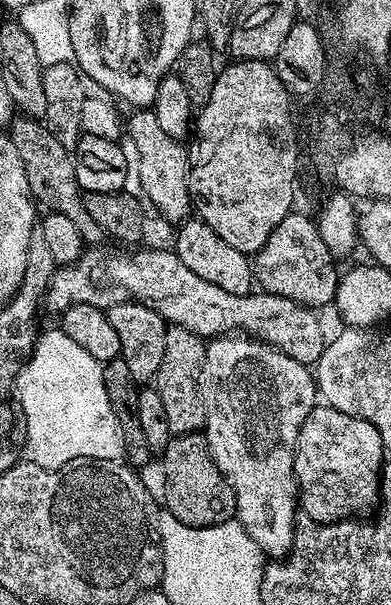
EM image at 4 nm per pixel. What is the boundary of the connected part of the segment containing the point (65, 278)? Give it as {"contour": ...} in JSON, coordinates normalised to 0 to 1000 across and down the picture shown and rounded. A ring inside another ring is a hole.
{"contour":[[[261,410],[212,412],[187,440],[141,445],[113,494],[120,514],[128,511],[138,522],[156,522],[176,506],[194,502],[235,502],[235,509],[276,514],[292,504],[350,499],[394,511],[427,536],[481,542],[481,549],[501,549],[522,562],[616,549],[701,572],[780,605],[801,607],[818,595],[839,559],[824,554],[824,539],[803,521],[811,517],[795,507],[678,483],[593,489],[593,483],[573,483],[573,476],[512,463],[435,410],[343,410],[335,420],[251,412]]]}

